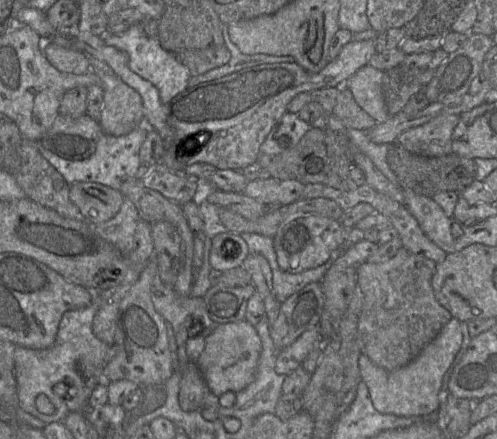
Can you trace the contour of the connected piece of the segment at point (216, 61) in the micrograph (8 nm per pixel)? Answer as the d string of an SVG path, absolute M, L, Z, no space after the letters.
M211 46L199 50L186 50L175 53L189 69L190 76L198 76L229 62L230 51L226 46Z

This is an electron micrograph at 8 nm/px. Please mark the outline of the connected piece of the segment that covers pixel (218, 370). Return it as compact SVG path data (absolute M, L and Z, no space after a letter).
M242 320L216 324L205 339L197 365L208 388L217 396L228 391L237 393L254 381L261 350L261 339L249 322Z

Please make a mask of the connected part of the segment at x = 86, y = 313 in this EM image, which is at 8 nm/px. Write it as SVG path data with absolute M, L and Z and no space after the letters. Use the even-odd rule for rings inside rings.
M97 295L94 301L77 310L64 313L59 323L54 344L46 349L35 350L14 345L14 368L17 380L19 408L35 416L44 423L63 421L68 413L87 410L88 399L94 388L104 381L102 370L113 357L113 346L99 340L92 331L92 323L97 311ZM64 382L69 386L65 398L53 392L53 386ZM45 395L53 406L50 414L41 413L36 406L36 398Z

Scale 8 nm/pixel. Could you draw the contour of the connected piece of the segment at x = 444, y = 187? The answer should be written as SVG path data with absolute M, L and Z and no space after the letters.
M394 142L389 144L387 162L397 176L401 189L409 189L418 195L429 198L442 191L462 193L475 180L474 160L452 153L439 157L420 156L407 151L400 144Z

